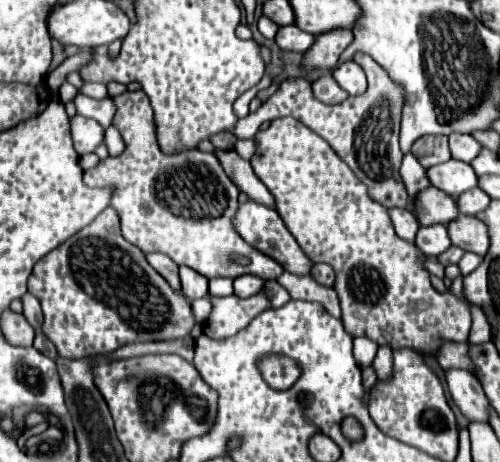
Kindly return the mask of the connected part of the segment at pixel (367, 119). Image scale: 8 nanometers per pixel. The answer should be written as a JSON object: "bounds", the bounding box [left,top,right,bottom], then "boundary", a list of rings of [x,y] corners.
{"bounds":[232,54,408,208],"boundary":[[[354,54],[354,60],[362,66],[368,78],[368,90],[364,94],[350,96],[342,104],[330,106],[314,98],[306,78],[286,78],[256,112],[236,122],[236,130],[232,130],[232,134],[236,138],[252,138],[258,132],[258,126],[264,122],[292,116],[330,144],[330,148],[352,168],[352,172],[364,184],[368,184],[368,192],[376,202],[380,202],[384,208],[408,208],[408,194],[404,190],[404,182],[400,182],[398,172],[402,162],[398,132],[404,90],[400,90],[400,86],[388,78],[388,72],[368,54]]]}

